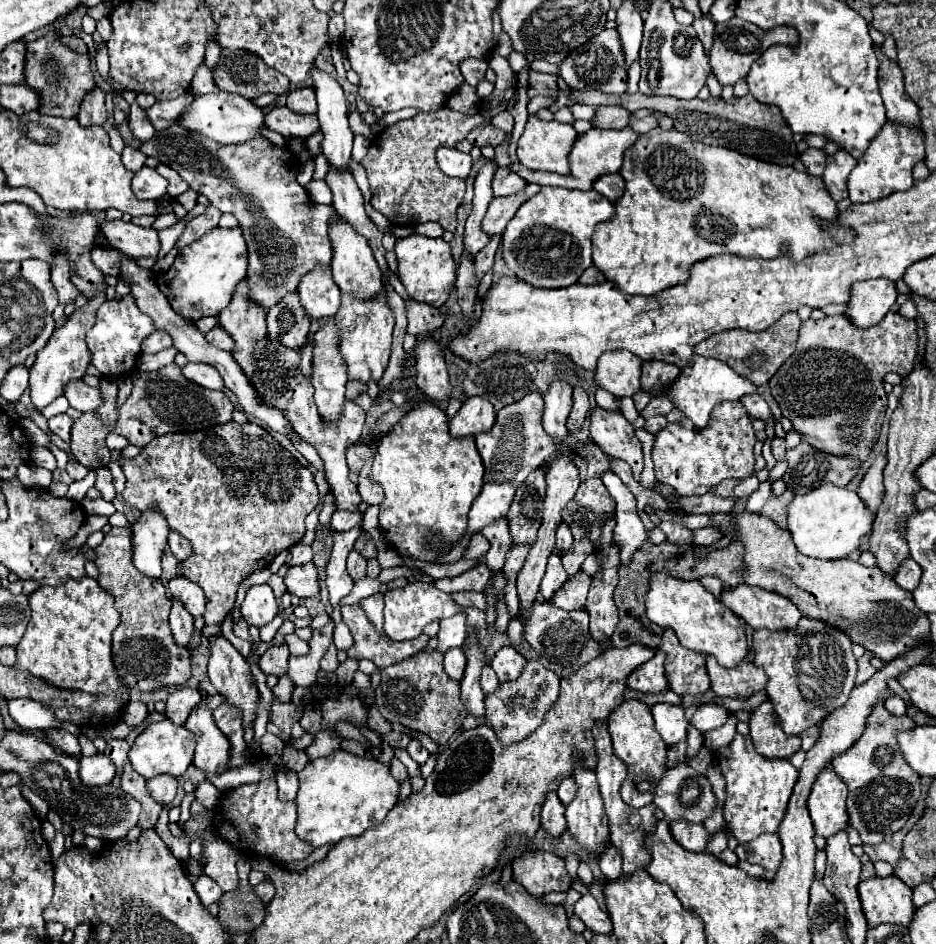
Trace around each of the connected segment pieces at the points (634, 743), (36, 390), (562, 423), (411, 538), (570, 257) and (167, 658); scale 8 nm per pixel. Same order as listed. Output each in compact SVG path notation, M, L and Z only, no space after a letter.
M632 698L632 700L624 700L618 708L614 708L614 712L610 712L608 716L608 732L612 736L612 746L614 746L614 754L628 766L628 778L622 786L622 794L624 798L632 798L634 794L634 778L648 774L654 780L660 780L662 774L666 772L664 762L666 762L666 750L668 746L662 744L660 734L654 730L654 718L650 712L650 706L646 706L644 702Z
M106 294L90 298L90 302L84 308L78 308L60 328L54 330L46 348L38 352L38 358L34 366L30 368L30 394L32 394L32 404L36 406L36 410L42 410L58 396L64 396L66 384L72 380L80 380L86 374L86 368L90 366L90 352L84 338L96 320L96 310L100 308L104 300L106 300Z
M552 382L550 390L544 394L544 430L558 440L560 444L566 442L568 430L566 430L566 420L572 408L572 388L566 382Z
M430 402L416 404L386 436L382 436L374 456L372 480L382 484L386 494L380 506L380 528L386 534L386 542L402 556L436 562L452 548L454 542L460 540L466 530L468 510L482 488L482 476L484 466L476 450L474 436L452 438L448 434L448 418L438 406Z
M544 186L536 196L524 202L516 216L508 222L502 232L502 258L506 266L520 278L522 282L536 288L566 288L578 282L580 274L592 264L590 248L592 248L592 232L598 222L612 218L614 206L602 198L596 190L566 190L566 188L550 188Z
M112 528L94 552L96 566L100 570L98 584L114 596L114 608L122 616L122 622L114 630L112 640L112 658L122 682L132 690L142 692L184 684L190 678L190 652L188 648L178 646L170 632L170 600L166 598L162 582L158 578L144 576L132 564L130 528Z

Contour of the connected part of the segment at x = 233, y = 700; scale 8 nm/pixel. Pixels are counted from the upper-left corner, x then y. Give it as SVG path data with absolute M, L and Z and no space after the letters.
M210 636L210 660L208 660L208 676L216 690L226 696L226 702L242 710L242 724L244 728L254 724L256 720L256 702L258 702L258 688L254 676L250 672L250 664L246 658L224 638L224 636Z

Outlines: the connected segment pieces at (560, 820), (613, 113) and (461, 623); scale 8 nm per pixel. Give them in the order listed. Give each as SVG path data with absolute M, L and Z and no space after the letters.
M548 792L542 808L542 828L552 834L560 836L566 830L566 818L564 818L564 806L560 804L556 792Z
M600 106L596 108L596 116L592 118L594 128L610 128L610 130L622 130L628 126L630 112L622 106Z
M450 616L446 620L440 620L440 632L438 632L438 652L446 654L450 648L462 646L466 638L466 616Z

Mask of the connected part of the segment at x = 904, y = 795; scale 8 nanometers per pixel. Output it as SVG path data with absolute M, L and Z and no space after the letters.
M884 702L874 704L872 712L870 712L870 716L866 720L866 728L864 728L860 740L854 742L846 752L842 752L842 754L832 758L834 772L846 782L846 786L850 790L850 794L848 794L848 814L852 818L850 822L860 832L864 844L880 844L886 834L898 832L906 824L912 808L916 806L916 802L920 798L920 776L904 762L902 752L900 752L898 742L896 742L896 730L900 730L900 728L902 730L914 728L914 720L908 714L900 716L900 718L892 716L884 708Z

